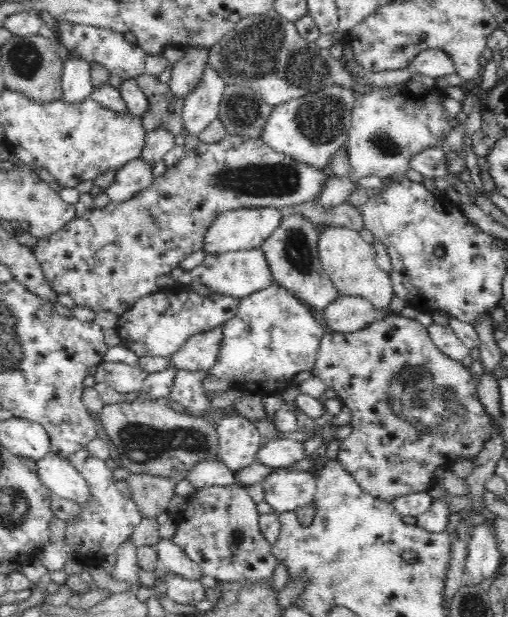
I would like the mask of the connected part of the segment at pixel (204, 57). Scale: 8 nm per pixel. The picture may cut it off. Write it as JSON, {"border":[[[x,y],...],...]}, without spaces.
{"border":[[[189,48],[185,50],[185,56],[173,66],[171,76],[171,92],[175,96],[187,98],[201,82],[205,68],[209,66],[209,48]]]}

